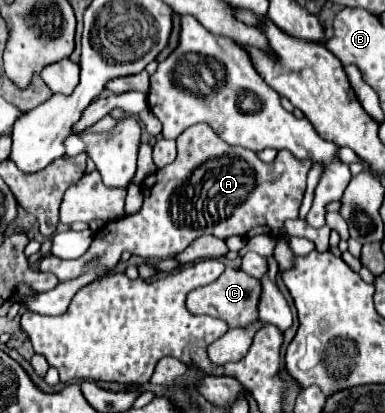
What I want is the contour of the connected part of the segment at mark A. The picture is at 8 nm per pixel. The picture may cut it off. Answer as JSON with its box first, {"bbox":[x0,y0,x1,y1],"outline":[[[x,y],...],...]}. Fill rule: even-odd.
{"bbox":[39,123,311,281],"outline":[[[205,123],[193,125],[177,137],[177,159],[163,169],[157,169],[153,173],[153,177],[143,181],[145,199],[143,199],[143,207],[139,213],[109,221],[99,233],[95,233],[91,247],[79,259],[65,261],[55,255],[47,255],[47,257],[39,259],[39,269],[57,275],[59,281],[69,281],[69,279],[75,279],[75,277],[87,273],[89,269],[93,269],[93,265],[115,267],[117,261],[121,259],[123,251],[129,251],[143,259],[171,259],[171,257],[179,255],[183,249],[187,249],[189,243],[193,243],[193,239],[207,235],[207,233],[215,235],[219,239],[227,239],[231,235],[239,235],[243,239],[251,239],[261,233],[271,235],[277,239],[275,261],[279,263],[279,269],[281,271],[289,269],[293,265],[293,253],[287,245],[289,235],[283,231],[283,221],[297,219],[299,205],[301,205],[301,199],[303,199],[305,187],[307,187],[309,169],[311,169],[311,161],[301,161],[285,149],[281,149],[277,153],[273,163],[265,163],[257,157],[257,153],[253,153],[245,147],[233,147],[233,145],[221,141],[209,125],[205,125]]]}

